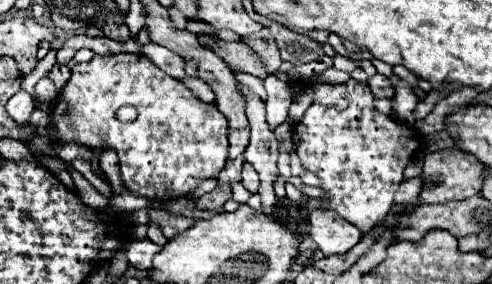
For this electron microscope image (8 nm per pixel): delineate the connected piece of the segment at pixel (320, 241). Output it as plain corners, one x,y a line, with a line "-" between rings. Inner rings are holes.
315,210
309,216
309,222
309,234
325,256
343,254
363,238
363,234
351,222
345,222
345,218
333,214
331,210

